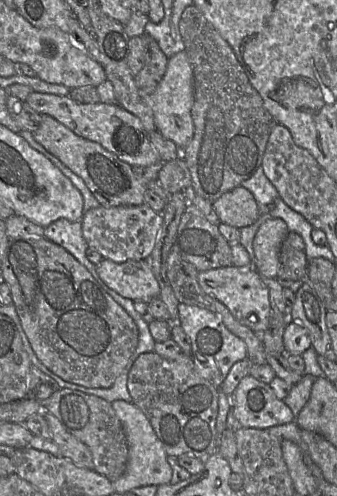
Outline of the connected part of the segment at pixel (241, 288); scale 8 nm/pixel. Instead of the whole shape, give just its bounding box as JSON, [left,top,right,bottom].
[198,265,271,334]

